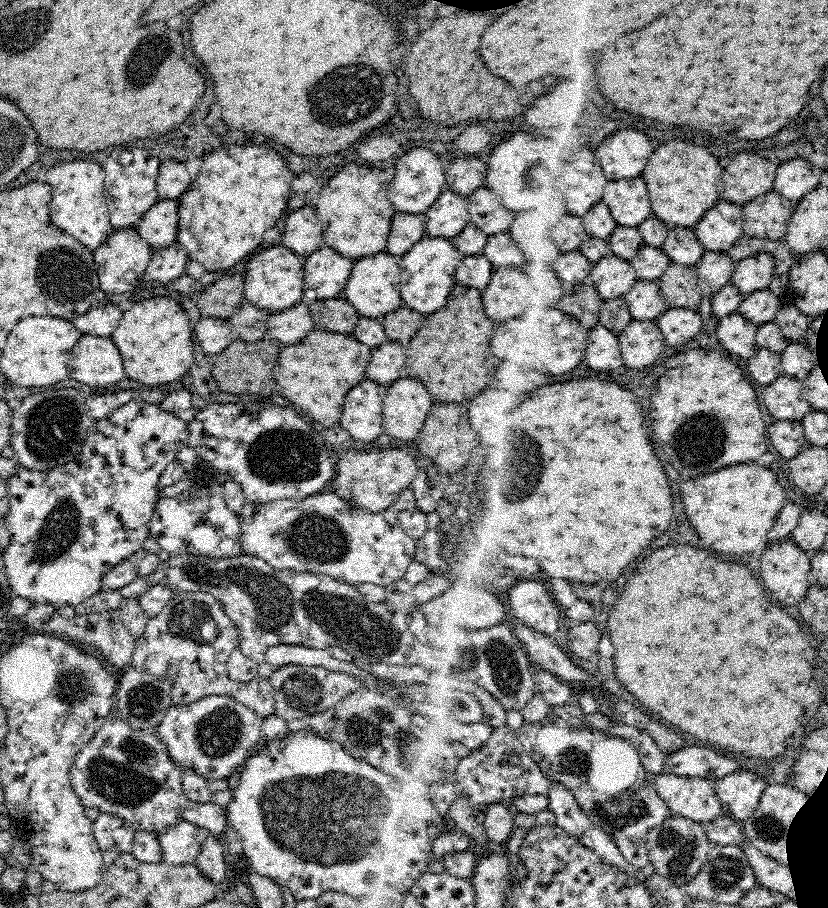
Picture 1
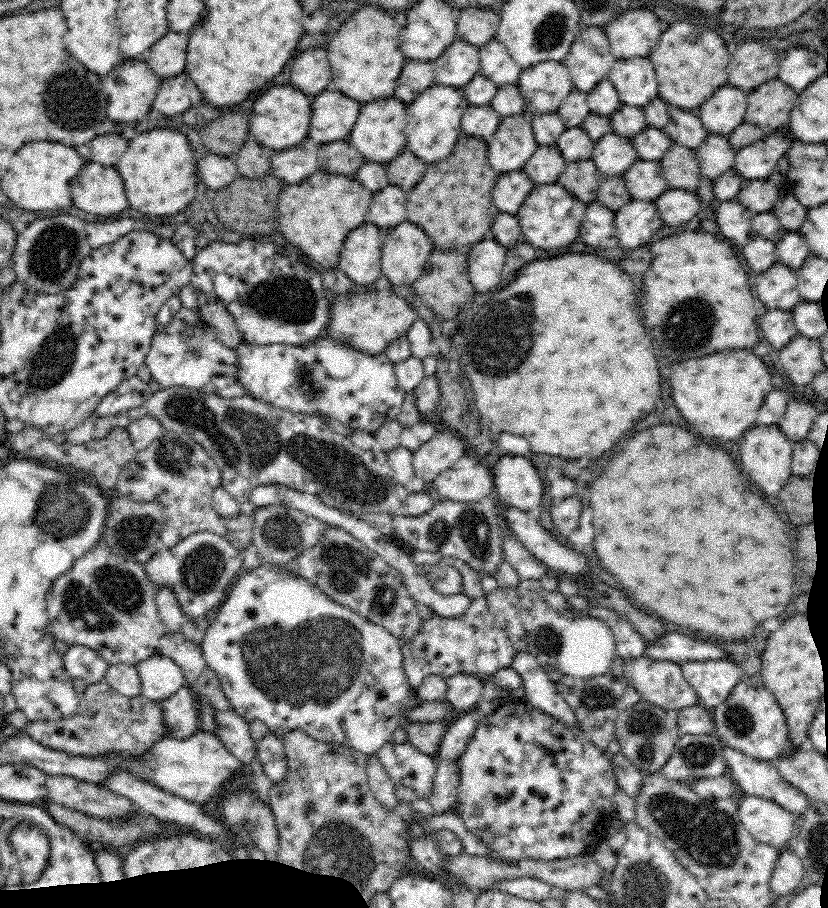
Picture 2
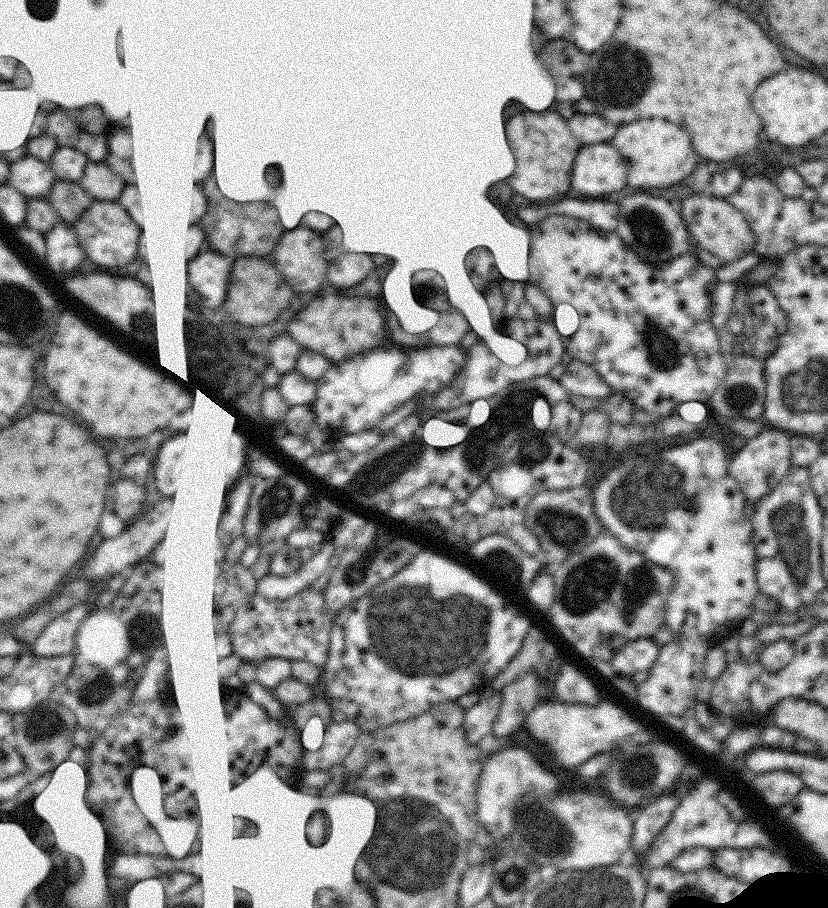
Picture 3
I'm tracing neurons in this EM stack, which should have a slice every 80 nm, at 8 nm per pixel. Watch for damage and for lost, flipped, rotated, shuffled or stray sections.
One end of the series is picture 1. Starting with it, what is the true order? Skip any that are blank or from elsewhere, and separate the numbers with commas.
1, 2, 3

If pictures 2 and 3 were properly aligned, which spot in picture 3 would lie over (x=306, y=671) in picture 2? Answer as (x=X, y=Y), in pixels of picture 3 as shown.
(x=430, y=643)

